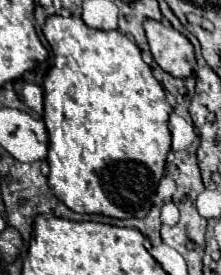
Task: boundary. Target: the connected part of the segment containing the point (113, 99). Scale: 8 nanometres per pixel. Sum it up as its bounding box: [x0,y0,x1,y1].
[43,16,171,218]

